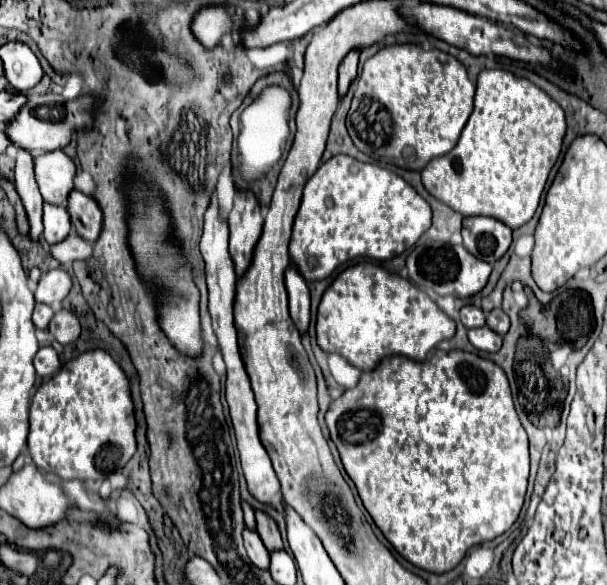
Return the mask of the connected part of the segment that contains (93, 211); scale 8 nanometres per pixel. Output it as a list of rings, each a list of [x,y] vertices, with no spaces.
[[[73,189],[67,197],[67,213],[71,217],[71,225],[85,241],[95,241],[95,237],[99,237],[103,215],[99,213],[99,205],[93,197]]]

